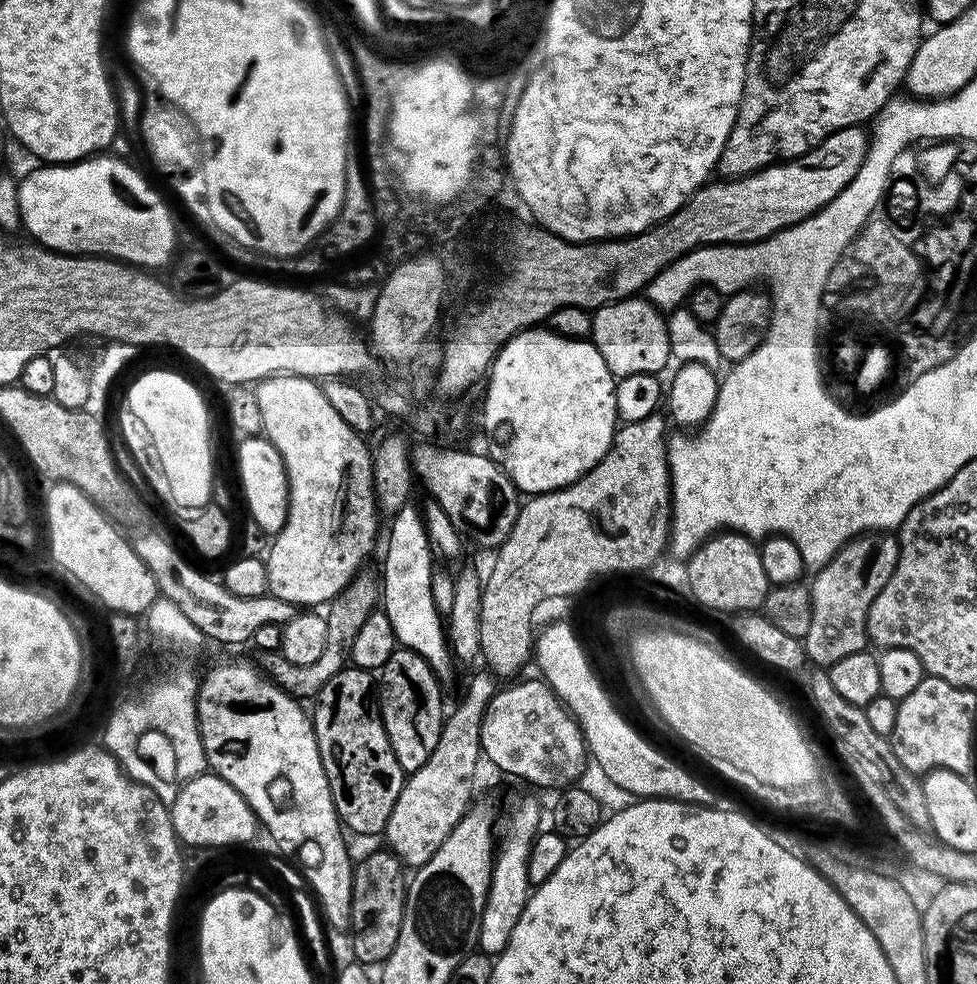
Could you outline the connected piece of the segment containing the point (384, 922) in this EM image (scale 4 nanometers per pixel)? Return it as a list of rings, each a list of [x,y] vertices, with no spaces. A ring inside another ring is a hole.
[[[383,851],[374,853],[369,860],[366,860],[372,874],[368,878],[364,894],[358,898],[358,904],[352,904],[352,908],[362,908],[360,920],[368,924],[368,928],[364,926],[358,932],[358,936],[350,936],[352,955],[364,966],[371,966],[370,964],[376,966],[387,959],[394,950],[395,943],[398,942],[399,928],[403,922],[406,895],[405,869],[391,851]]]

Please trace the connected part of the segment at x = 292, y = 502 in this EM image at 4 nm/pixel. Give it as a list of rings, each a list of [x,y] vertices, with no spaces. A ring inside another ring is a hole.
[[[327,398],[324,404],[295,404],[294,401],[286,401],[284,404],[264,404],[264,400],[258,400],[258,407],[261,410],[261,426],[263,435],[278,450],[282,462],[286,466],[286,478],[288,479],[288,513],[282,530],[271,537],[272,545],[268,548],[266,555],[266,567],[268,569],[268,592],[278,597],[282,602],[290,602],[297,606],[321,606],[327,605],[334,597],[352,581],[361,571],[364,559],[372,552],[376,544],[376,527],[382,521],[381,513],[377,509],[377,498],[375,484],[372,481],[372,455],[370,448],[364,445],[365,437],[356,432],[342,417],[336,413],[334,406],[330,406]]]

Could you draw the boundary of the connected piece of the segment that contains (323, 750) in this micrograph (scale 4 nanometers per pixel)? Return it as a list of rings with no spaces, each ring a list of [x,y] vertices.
[[[345,666],[322,686],[314,704],[318,750],[341,825],[349,833],[357,832],[360,836],[383,833],[406,774],[402,766],[398,766],[398,758],[394,758],[394,750],[380,717],[373,673],[367,668]]]

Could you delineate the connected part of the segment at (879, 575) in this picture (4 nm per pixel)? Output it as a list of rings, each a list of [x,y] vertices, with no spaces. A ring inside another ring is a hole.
[[[865,534],[848,540],[838,550],[838,554],[825,568],[819,569],[810,583],[812,593],[812,617],[810,630],[805,634],[802,647],[804,655],[813,665],[823,669],[831,668],[834,662],[842,662],[842,658],[850,658],[850,654],[858,654],[869,647],[868,611],[878,598],[878,594],[886,586],[886,582],[894,574],[896,563],[900,557],[900,542],[892,534]]]

